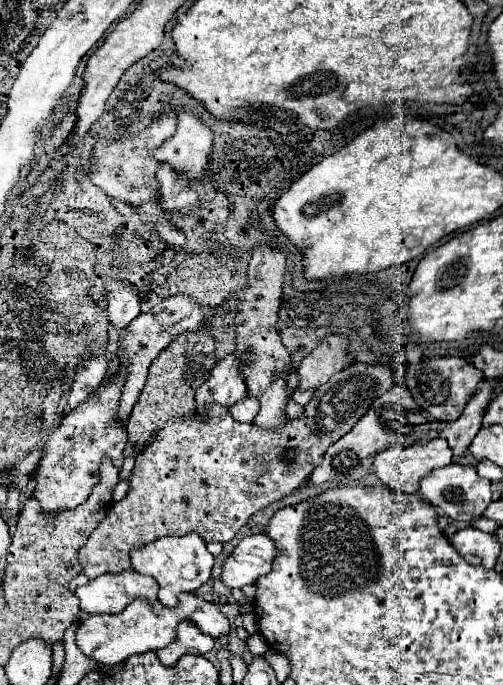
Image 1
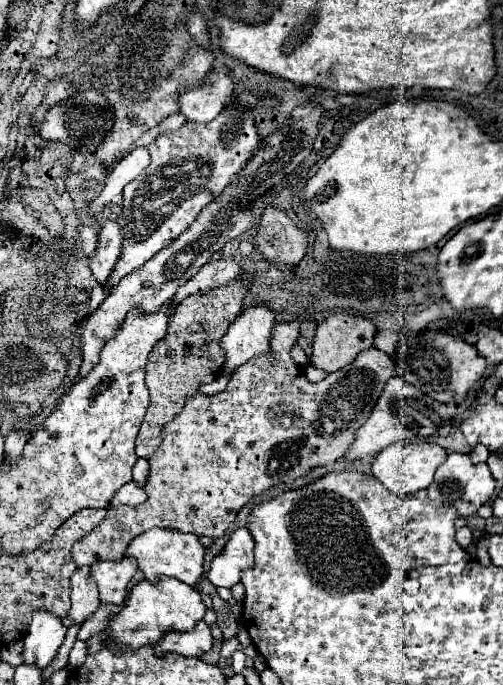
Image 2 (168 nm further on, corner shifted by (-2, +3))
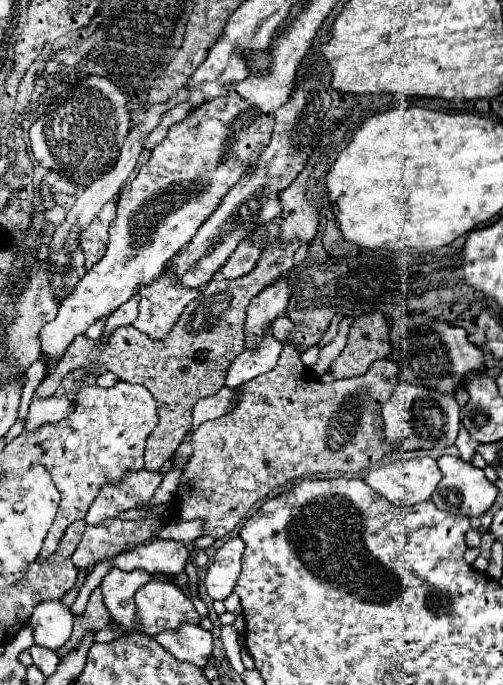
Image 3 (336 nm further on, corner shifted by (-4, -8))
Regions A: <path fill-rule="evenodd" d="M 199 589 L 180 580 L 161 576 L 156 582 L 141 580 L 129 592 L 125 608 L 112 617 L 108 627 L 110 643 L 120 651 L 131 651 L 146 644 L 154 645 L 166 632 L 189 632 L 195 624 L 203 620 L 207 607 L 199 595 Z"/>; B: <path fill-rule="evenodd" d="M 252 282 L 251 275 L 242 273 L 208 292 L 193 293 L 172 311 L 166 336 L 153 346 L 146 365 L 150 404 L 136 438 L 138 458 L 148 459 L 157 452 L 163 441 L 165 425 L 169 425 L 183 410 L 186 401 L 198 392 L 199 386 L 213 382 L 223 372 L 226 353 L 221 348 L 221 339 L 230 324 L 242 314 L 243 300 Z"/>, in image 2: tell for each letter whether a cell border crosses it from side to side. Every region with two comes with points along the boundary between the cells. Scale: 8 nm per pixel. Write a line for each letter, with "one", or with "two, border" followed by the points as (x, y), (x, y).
A: one
B: one

